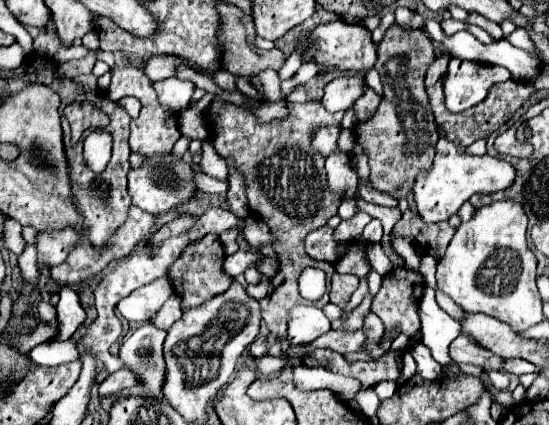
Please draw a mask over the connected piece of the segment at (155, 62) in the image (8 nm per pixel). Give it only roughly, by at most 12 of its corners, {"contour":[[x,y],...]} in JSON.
{"contour":[[151,56],[145,73],[151,81],[175,77],[180,64],[207,75],[195,63],[175,56]]}

